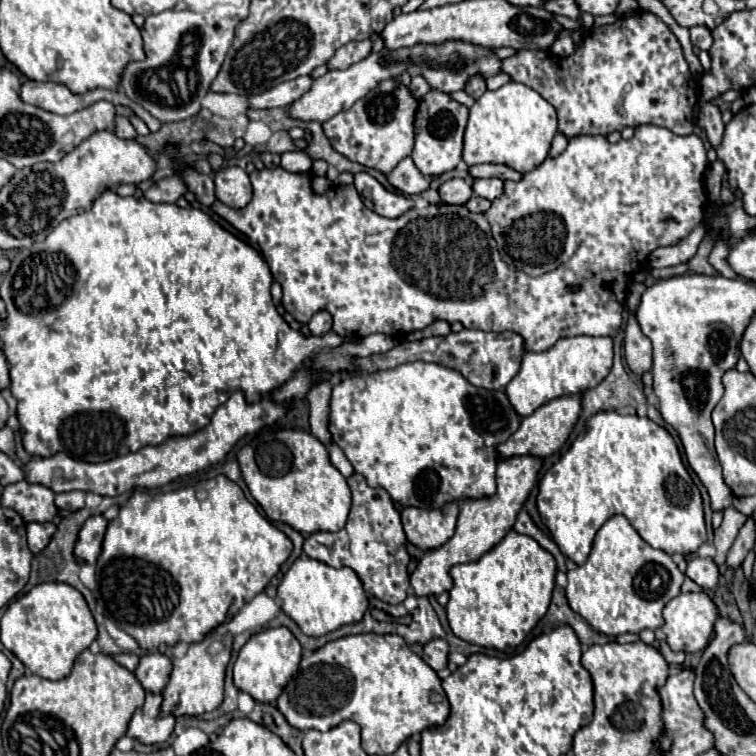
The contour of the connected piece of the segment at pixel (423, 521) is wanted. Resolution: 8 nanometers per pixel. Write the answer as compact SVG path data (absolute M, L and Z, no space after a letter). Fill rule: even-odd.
M458 502L448 504L442 510L420 510L420 508L404 508L402 524L408 536L408 542L428 552L430 548L440 548L454 536L456 518L458 518Z

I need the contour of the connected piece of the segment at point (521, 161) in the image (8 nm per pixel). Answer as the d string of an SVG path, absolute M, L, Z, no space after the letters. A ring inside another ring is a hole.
M508 82L494 92L484 92L470 108L470 118L464 136L466 164L506 164L522 174L538 168L548 152L552 138L558 134L556 110L538 92L520 84Z

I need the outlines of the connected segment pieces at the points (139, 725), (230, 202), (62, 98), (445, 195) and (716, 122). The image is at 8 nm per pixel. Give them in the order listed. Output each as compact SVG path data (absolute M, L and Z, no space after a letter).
M146 694L146 702L138 708L130 720L126 736L140 740L142 744L156 744L168 740L174 730L174 716L160 716L162 694Z
M238 166L222 168L214 174L216 198L230 208L244 208L252 198L252 186L246 170Z
M26 80L20 88L20 98L26 104L34 104L42 110L54 112L54 114L72 114L76 110L82 110L94 102L108 100L114 105L125 105L131 108L134 113L141 118L151 132L158 131L162 123L154 118L142 106L132 102L122 90L92 90L86 94L72 94L66 86L54 84L54 82L36 82L36 80Z
M452 178L446 180L438 192L444 204L466 204L472 196L472 186L464 178Z
M702 102L698 106L696 124L706 130L710 144L716 148L720 144L720 140L722 140L722 134L724 134L724 122L722 122L720 108L714 102Z

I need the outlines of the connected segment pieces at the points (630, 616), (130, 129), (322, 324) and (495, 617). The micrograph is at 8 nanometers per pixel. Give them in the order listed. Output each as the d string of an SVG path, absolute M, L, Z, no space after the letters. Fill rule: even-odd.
M612 516L598 530L586 564L568 570L566 598L574 612L578 612L594 630L598 630L606 636L618 636L618 634L626 634L626 632L638 634L644 628L658 630L664 624L662 608L666 606L666 602L670 602L674 596L680 594L682 582L684 582L684 574L678 570L672 556L668 556L666 552L656 550L648 542L644 542L624 516Z
M118 116L116 118L116 136L118 138L136 138L136 130L134 126L130 124L130 120L126 116Z
M316 312L316 314L312 316L312 320L308 322L308 328L310 328L310 332L312 332L314 336L322 336L322 334L330 332L330 328L332 328L330 314L328 314L328 312Z
M510 530L504 536L504 540L498 546L494 546L490 552L486 552L478 562L456 564L450 570L450 574L454 578L454 588L450 590L450 602L446 606L446 612L452 632L470 644L508 652L508 650L516 650L526 640L530 630L538 624L538 620L546 614L554 590L556 560L534 538Z

